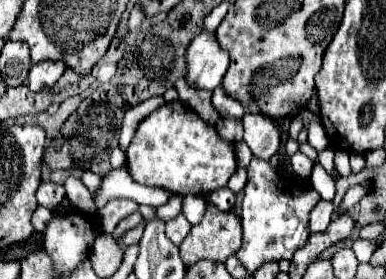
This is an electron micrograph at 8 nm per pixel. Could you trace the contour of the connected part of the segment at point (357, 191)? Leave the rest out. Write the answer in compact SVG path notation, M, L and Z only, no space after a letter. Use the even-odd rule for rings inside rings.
M353 185L353 187L349 187L349 191L347 191L347 195L343 197L343 203L341 203L341 209L343 211L347 211L347 209L351 209L355 203L359 203L363 197L365 197L365 193L367 193L367 189L363 187L363 185Z

